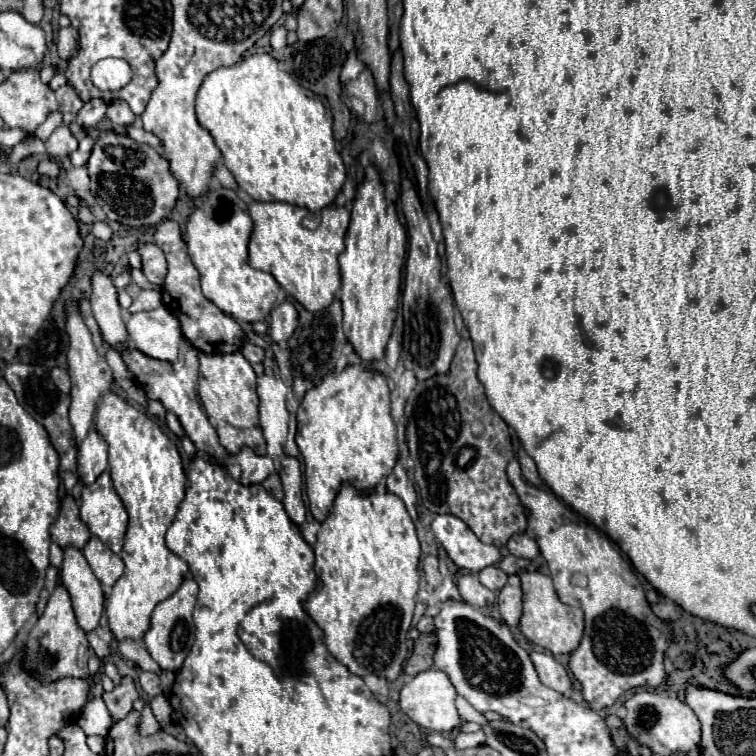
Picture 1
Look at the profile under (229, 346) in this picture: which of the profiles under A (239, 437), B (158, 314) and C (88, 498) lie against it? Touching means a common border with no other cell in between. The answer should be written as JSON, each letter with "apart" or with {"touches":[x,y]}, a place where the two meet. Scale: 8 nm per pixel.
{"A":{"touches":[218,353]},"B":{"touches":[175,316]},"C":"apart"}

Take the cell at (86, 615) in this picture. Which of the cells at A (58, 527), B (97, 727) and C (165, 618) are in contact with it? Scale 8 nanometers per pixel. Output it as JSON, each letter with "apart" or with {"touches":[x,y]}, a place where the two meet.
{"A":{"touches":[72,546]},"B":"apart","C":"apart"}

